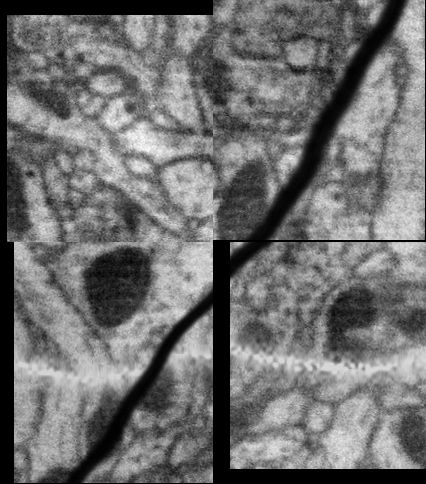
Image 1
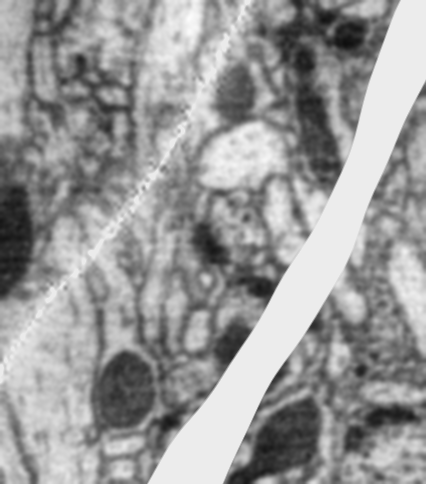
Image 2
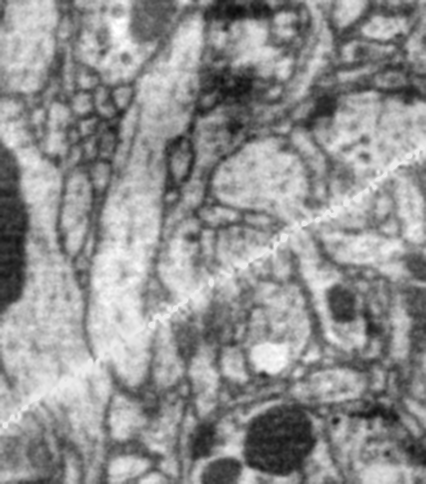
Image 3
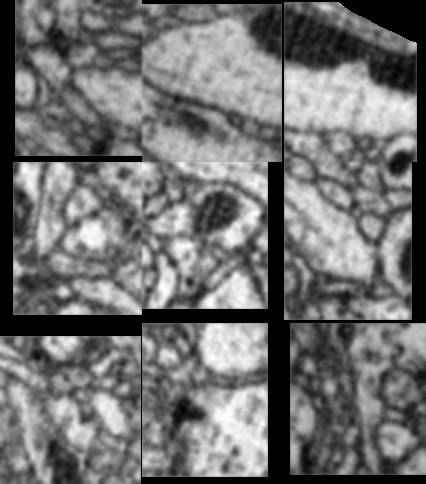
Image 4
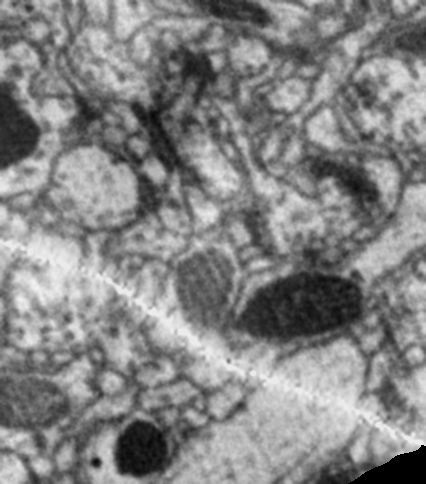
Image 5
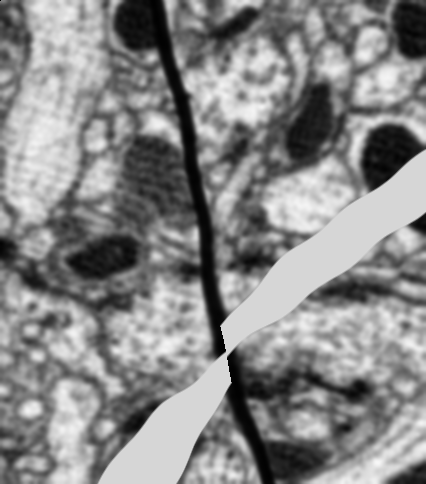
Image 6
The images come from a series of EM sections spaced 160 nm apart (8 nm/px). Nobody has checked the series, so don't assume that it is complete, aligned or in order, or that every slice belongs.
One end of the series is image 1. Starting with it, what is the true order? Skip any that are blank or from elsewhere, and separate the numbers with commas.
1, 2, 3, 4, 5, 6

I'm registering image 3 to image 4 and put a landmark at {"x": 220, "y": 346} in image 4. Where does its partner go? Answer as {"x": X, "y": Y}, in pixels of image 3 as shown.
{"x": 301, "y": 187}

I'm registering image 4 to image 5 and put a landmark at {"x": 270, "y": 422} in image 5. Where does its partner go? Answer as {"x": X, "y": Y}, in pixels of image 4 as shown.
{"x": 303, "y": 89}

